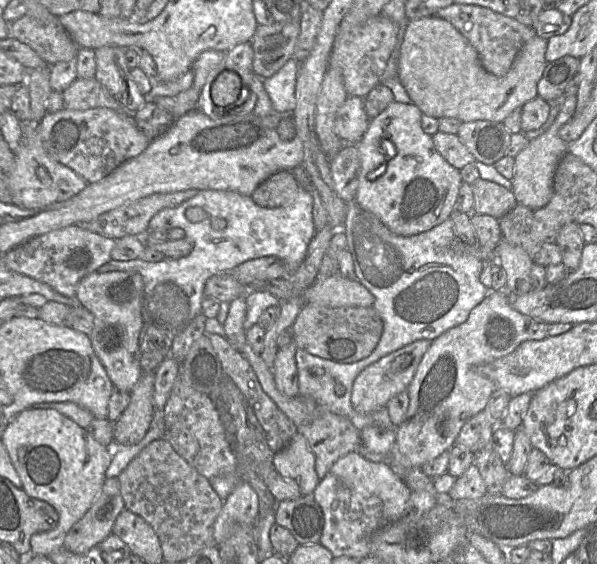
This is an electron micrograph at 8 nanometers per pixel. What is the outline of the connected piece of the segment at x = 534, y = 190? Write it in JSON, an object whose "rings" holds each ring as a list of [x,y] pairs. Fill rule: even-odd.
{"rings":[[[567,96],[550,128],[539,137],[530,140],[528,146],[515,157],[514,177],[511,182],[518,204],[536,211],[546,206],[551,200],[556,168],[568,153],[568,144],[559,137],[559,131],[574,117],[576,103],[576,96]]]}

